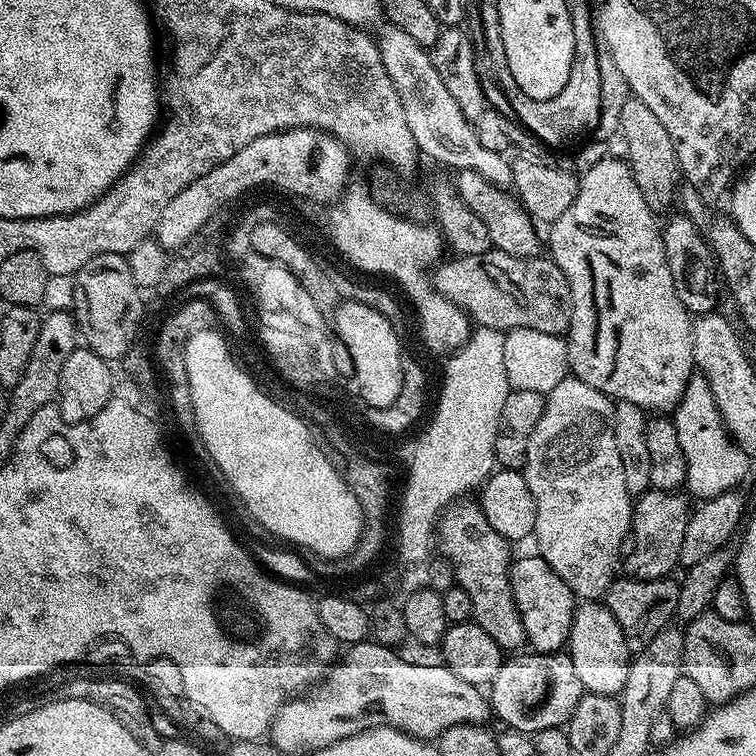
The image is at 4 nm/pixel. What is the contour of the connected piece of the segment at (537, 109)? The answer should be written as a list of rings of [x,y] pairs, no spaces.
[[[596,32],[585,36],[585,48],[574,42],[574,62],[570,66],[570,78],[566,78],[566,86],[562,86],[562,90],[558,90],[558,94],[554,94],[554,98],[549,100],[526,98],[526,94],[518,90],[508,67],[496,70],[494,77],[496,77],[496,84],[500,87],[501,94],[508,99],[509,106],[507,107],[511,115],[521,125],[524,123],[542,143],[560,144],[563,140],[586,131],[587,128],[595,129],[600,121],[602,77],[599,73],[599,56],[601,53],[602,48],[598,43]]]

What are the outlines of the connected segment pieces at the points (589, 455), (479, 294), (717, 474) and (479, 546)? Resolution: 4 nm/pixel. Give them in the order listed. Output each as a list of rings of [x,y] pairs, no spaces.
[[[568,374],[546,393],[544,413],[538,418],[538,426],[534,426],[522,465],[526,486],[530,486],[530,494],[534,494],[534,541],[540,547],[537,548],[538,554],[584,602],[599,601],[612,581],[617,579],[620,547],[627,536],[629,539],[634,524],[634,498],[626,490],[622,458],[618,458],[618,442],[614,442],[615,421],[616,405],[612,397]]]
[[[493,250],[451,259],[436,265],[434,287],[455,302],[469,320],[501,330],[529,327],[561,337],[567,333],[572,313],[570,282],[547,255],[515,256]]]
[[[694,374],[683,392],[672,419],[678,430],[678,442],[682,445],[687,464],[687,491],[698,500],[717,497],[731,492],[748,472],[749,457],[733,442],[714,402],[713,392],[703,375]]]
[[[464,498],[444,509],[438,520],[438,548],[455,568],[455,583],[466,590],[466,594],[470,594],[475,624],[486,630],[486,634],[490,634],[490,638],[494,638],[502,650],[525,647],[526,630],[512,593],[510,569],[514,555],[508,549],[511,548],[509,541],[498,534],[490,522],[486,522],[486,514],[479,503],[472,501],[471,504],[468,498]]]

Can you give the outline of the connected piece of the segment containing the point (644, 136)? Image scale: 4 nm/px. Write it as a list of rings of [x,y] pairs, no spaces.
[[[629,98],[620,114],[618,132],[624,135],[624,148],[628,151],[626,163],[632,169],[634,182],[638,182],[638,190],[642,190],[642,198],[646,198],[646,206],[650,206],[650,210],[654,213],[663,214],[675,202],[676,180],[678,184],[676,151],[674,150],[674,142],[670,138],[670,134],[666,134],[666,126],[662,126],[662,122],[658,122],[657,116],[650,110],[650,106],[646,106],[646,102]]]

